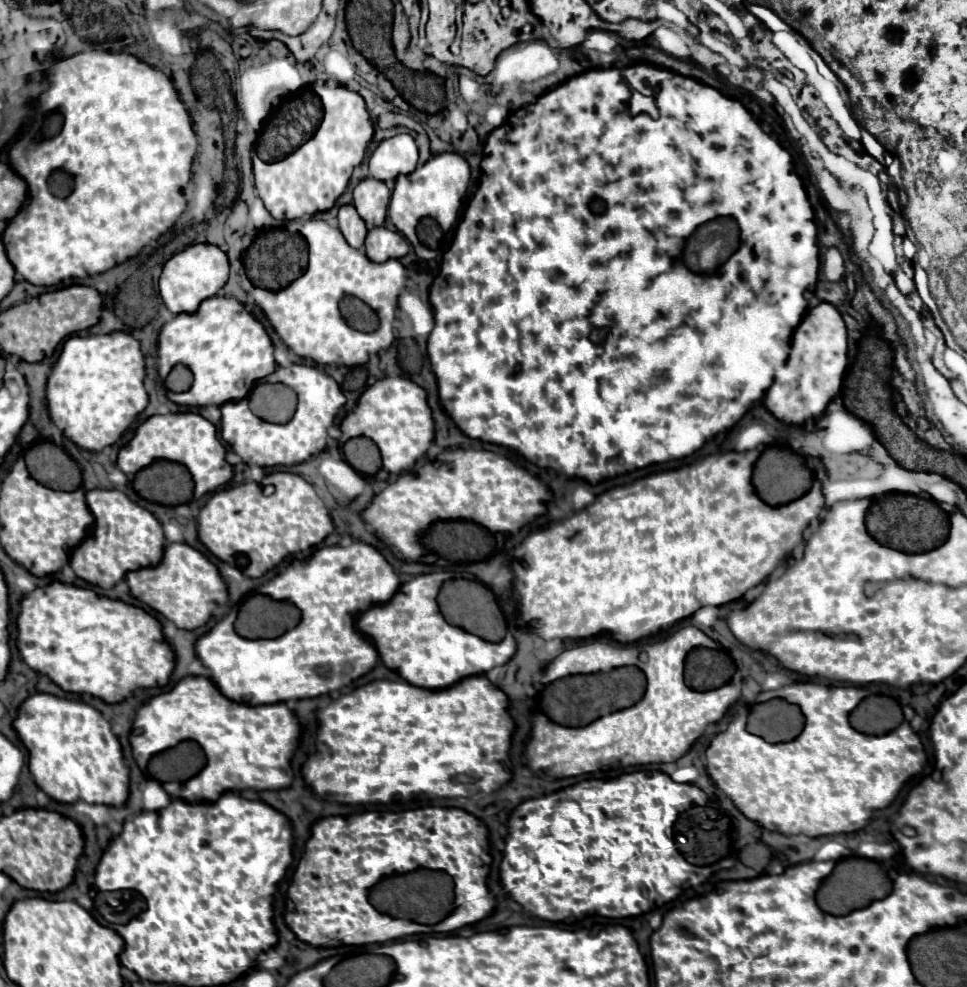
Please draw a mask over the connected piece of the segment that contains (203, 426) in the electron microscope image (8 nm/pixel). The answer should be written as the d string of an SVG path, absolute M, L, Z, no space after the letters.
M195 412L151 416L149 420L145 420L135 430L133 438L119 450L117 466L119 470L123 470L123 474L129 476L129 474L137 474L137 470L149 466L153 460L161 460L161 458L171 462L181 462L183 466L187 466L187 470L193 474L193 482L195 482L193 494L197 494L197 498L227 484L233 476L231 464L225 462L225 448L217 440L215 426Z

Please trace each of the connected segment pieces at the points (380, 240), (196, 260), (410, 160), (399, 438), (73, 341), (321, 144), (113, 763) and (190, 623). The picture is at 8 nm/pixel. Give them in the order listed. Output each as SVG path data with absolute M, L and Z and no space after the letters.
M385 226L373 228L367 232L365 238L365 254L371 262L387 262L387 260L399 260L409 252L409 242L395 230L389 230Z
M193 244L177 252L163 264L163 272L159 276L159 294L173 314L195 312L203 300L215 296L225 286L227 274L229 262L225 252L211 244Z
M409 134L383 140L371 154L369 172L375 180L395 180L399 174L411 174L417 166L417 144Z
M381 378L361 394L355 410L343 418L341 432L341 444L353 436L371 438L379 446L383 468L391 474L399 474L411 468L433 440L433 418L427 406L427 394L409 378Z
M111 332L97 336L71 336L65 340L59 360L47 380L47 406L55 426L79 448L101 450L119 440L139 412L147 408L147 392L143 386L145 364L139 342L127 332Z
M315 82L313 90L323 106L323 120L315 134L281 162L263 162L257 154L253 158L255 188L269 214L277 220L293 220L329 210L345 192L353 168L363 160L373 136L373 122L365 100L357 92L343 86L327 88L321 82Z
M37 692L29 696L13 720L13 728L19 734L21 742L29 750L29 772L35 784L53 800L73 804L83 800L87 804L109 804L121 806L129 796L129 768L123 762L123 752L117 736L111 732L109 722L89 704L57 698L51 694Z
M167 544L159 566L129 572L125 580L133 598L163 614L181 630L203 626L209 620L213 608L227 602L227 586L219 576L219 570L201 552L187 544Z

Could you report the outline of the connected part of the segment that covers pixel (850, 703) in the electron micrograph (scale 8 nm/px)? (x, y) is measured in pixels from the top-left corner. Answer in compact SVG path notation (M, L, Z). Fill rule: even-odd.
M797 682L777 690L761 692L757 700L783 698L801 708L805 716L805 726L799 738L785 744L767 744L763 738L753 736L746 730L749 709L738 706L737 712L725 732L717 734L709 744L705 758L705 770L713 784L725 792L727 798L745 814L749 820L757 822L765 830L779 834L805 834L809 838L847 834L861 830L869 818L893 802L901 786L925 764L923 744L905 720L899 728L881 736L861 734L851 728L849 714L851 710L869 695L869 690L859 686L836 686L815 684L815 682Z

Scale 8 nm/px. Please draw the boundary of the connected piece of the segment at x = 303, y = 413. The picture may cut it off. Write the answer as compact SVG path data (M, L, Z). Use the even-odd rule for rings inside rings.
M293 364L289 368L277 368L273 374L261 379L265 383L281 383L291 386L299 394L295 416L287 424L269 424L259 420L247 406L247 400L227 402L221 406L221 438L233 448L235 454L249 466L293 466L301 464L309 456L319 454L327 444L327 428L333 424L335 414L345 404L337 382L317 366Z

